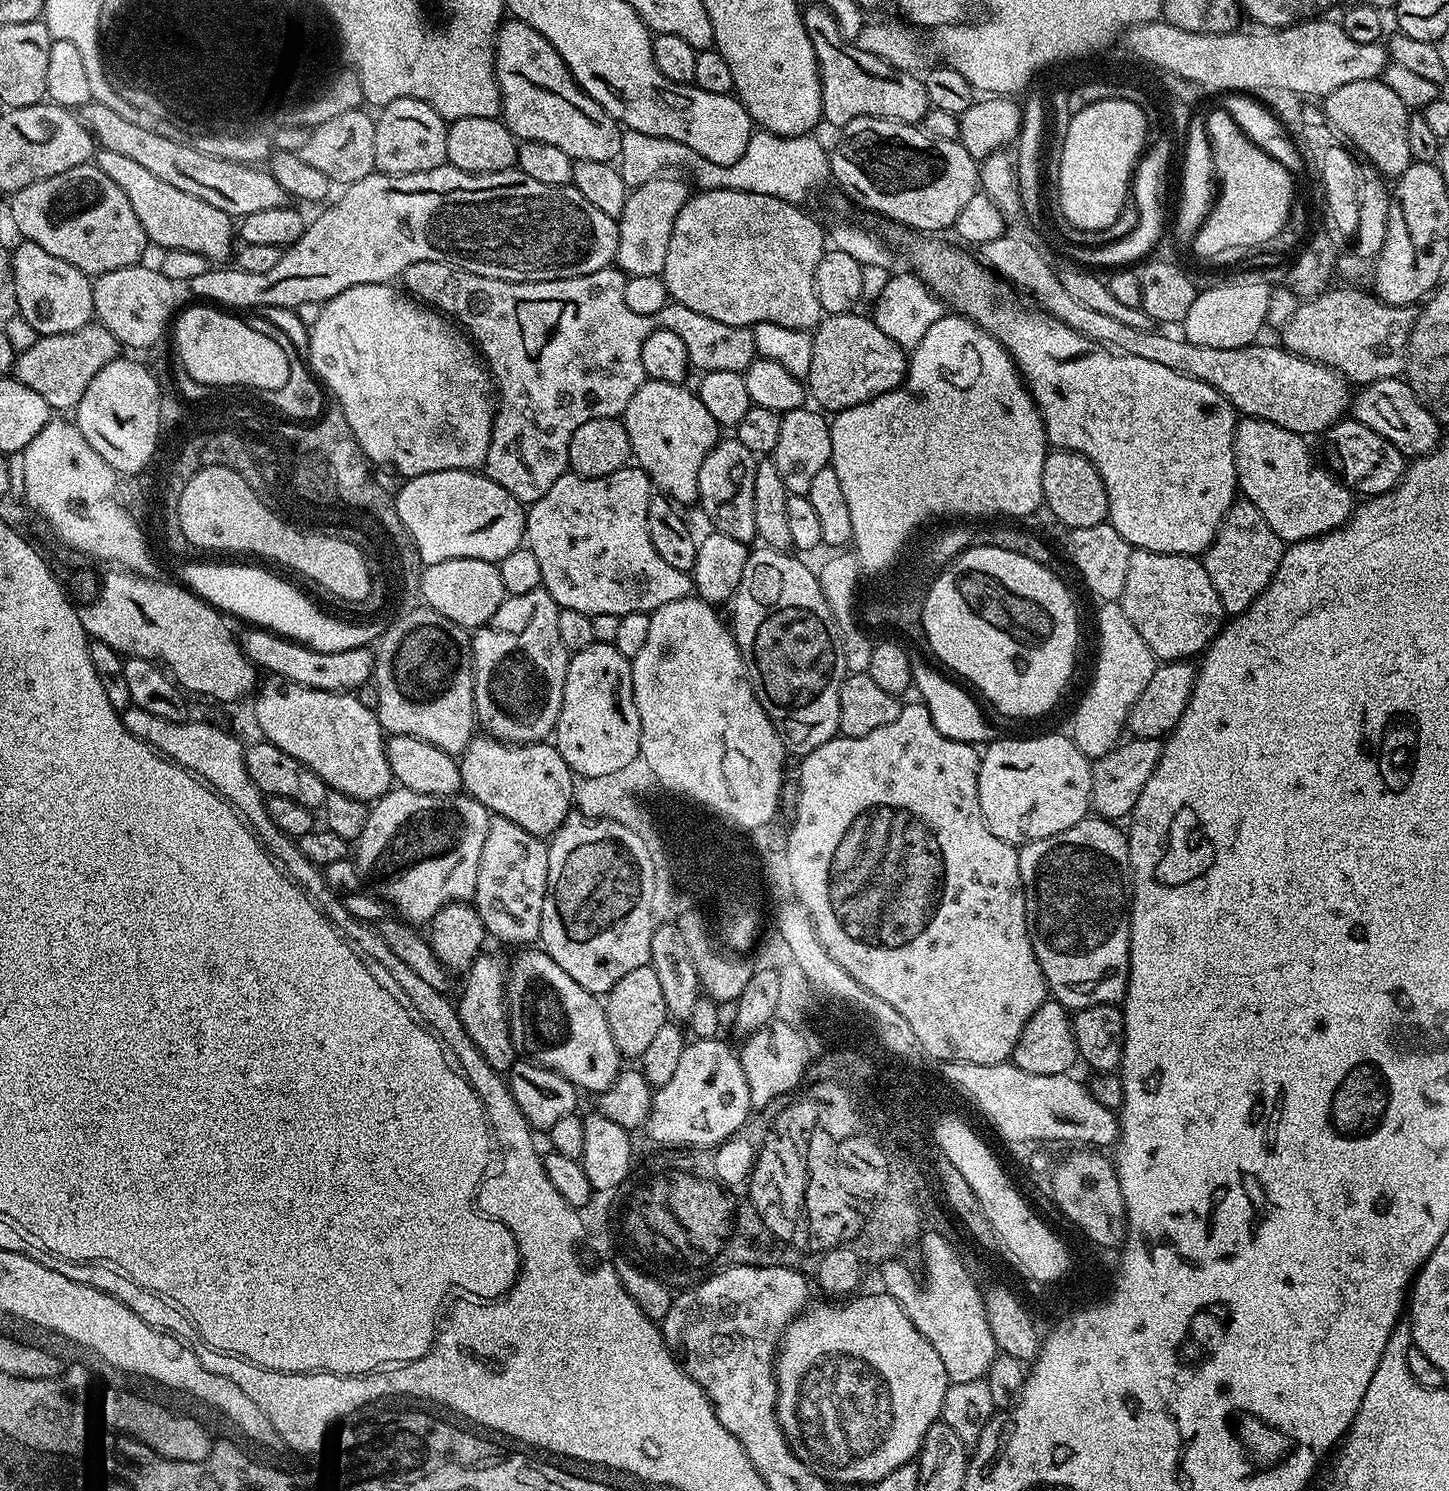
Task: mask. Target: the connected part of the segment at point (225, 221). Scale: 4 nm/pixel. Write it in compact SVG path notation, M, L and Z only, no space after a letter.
M100 148L95 153L94 163L97 168L110 178L130 198L130 206L134 206L134 214L138 214L138 222L142 222L142 230L149 241L160 250L181 248L194 254L202 254L209 262L224 262L233 255L232 236L234 240L234 220L227 216L218 206L210 206L210 202L202 202L202 198L194 198L194 194L186 194L186 190L178 190L178 186L170 186L170 182L162 182L162 178L150 174L138 162L117 154L115 150Z

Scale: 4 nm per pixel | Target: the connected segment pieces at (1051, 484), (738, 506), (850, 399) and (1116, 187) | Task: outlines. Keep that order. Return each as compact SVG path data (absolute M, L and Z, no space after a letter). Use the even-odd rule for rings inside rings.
M1052 450L1040 471L1044 504L1071 530L1082 526L1098 526L1108 519L1106 486L1096 467L1080 452Z
M722 438L698 470L698 502L712 522L711 527L747 544L757 537L754 526L754 474L757 463L757 457L746 446L734 438Z
M855 311L825 315L812 332L814 358L810 362L810 374L806 377L806 388L811 399L813 396L817 400L815 403L828 414L841 412L850 406L865 404L883 392L894 390L908 374L910 360L905 349L900 348L898 342L894 342L894 338L886 338L886 334L882 334L882 330L878 330L876 323L867 315L856 315Z
M1103 100L1102 102L1094 102L1090 106L1086 106L1078 114L1074 114L1067 121L1068 129L1062 132L1062 143L1060 146L1060 205L1062 206L1062 214L1066 214L1068 221L1076 228L1084 226L1102 226L1109 224L1112 220L1115 208L1120 208L1120 199L1122 198L1122 182L1124 176L1128 173L1130 167L1130 158L1136 157L1136 147L1144 140L1147 141L1150 136L1150 127L1147 120L1141 113L1137 112L1135 102L1118 100Z

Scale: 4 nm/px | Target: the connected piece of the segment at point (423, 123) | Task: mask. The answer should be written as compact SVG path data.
M398 98L394 102L383 105L379 109L380 116L375 117L374 130L374 162L376 171L385 172L387 176L401 176L402 174L422 174L426 170L434 170L446 163L446 138L448 124L433 110L429 104L418 98Z

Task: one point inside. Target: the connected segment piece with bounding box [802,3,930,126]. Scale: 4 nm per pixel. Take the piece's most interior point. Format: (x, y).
(855, 83)

